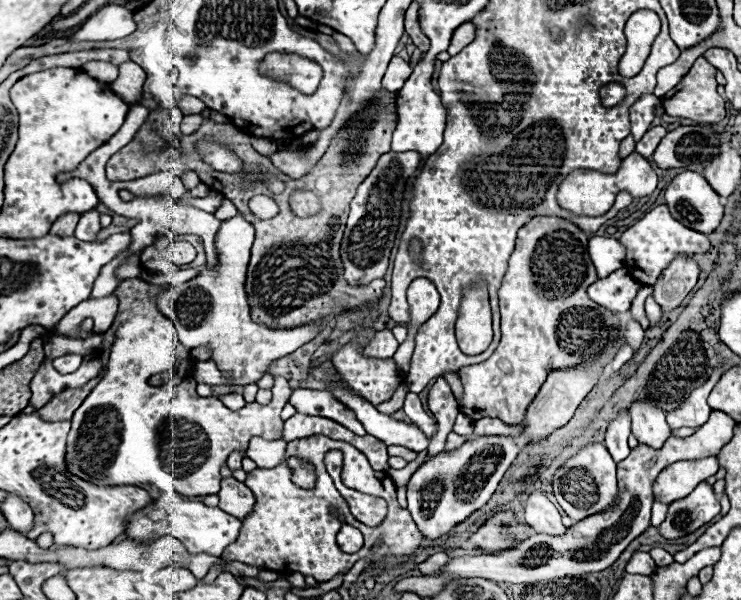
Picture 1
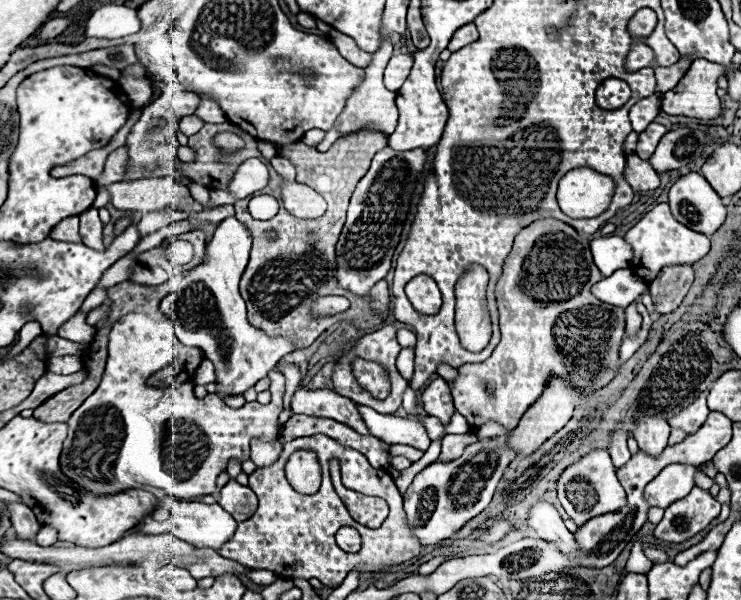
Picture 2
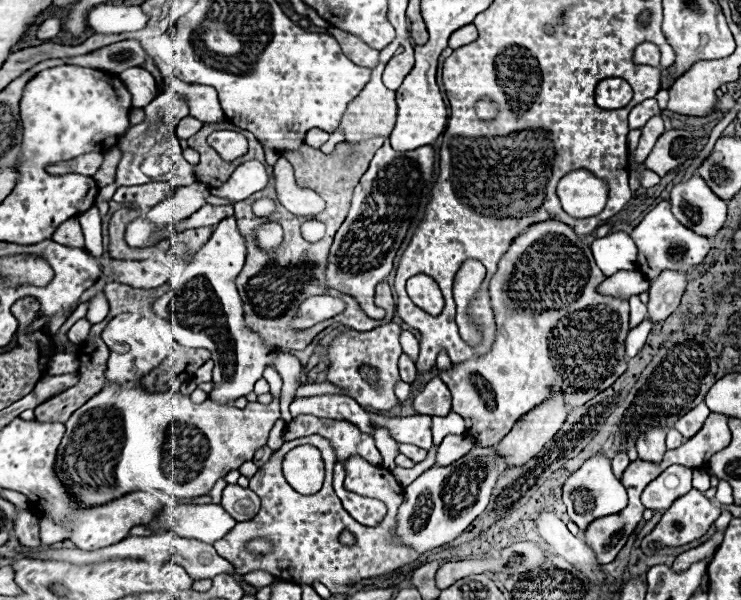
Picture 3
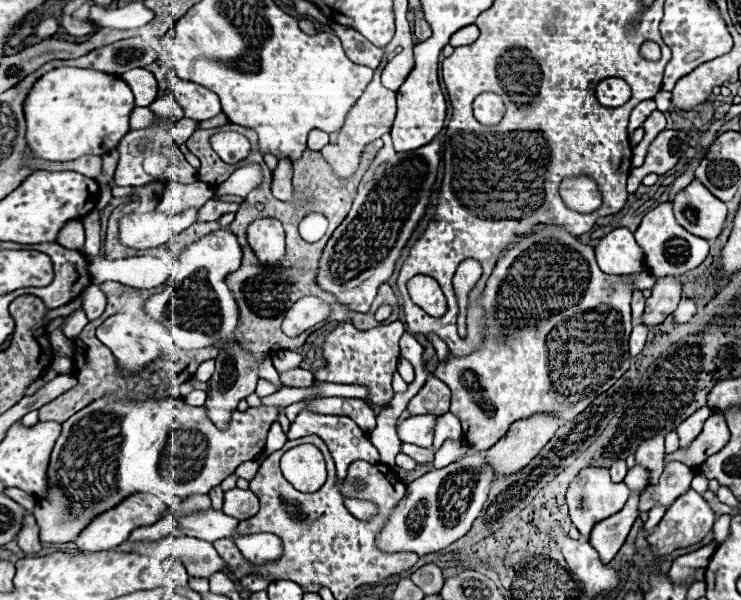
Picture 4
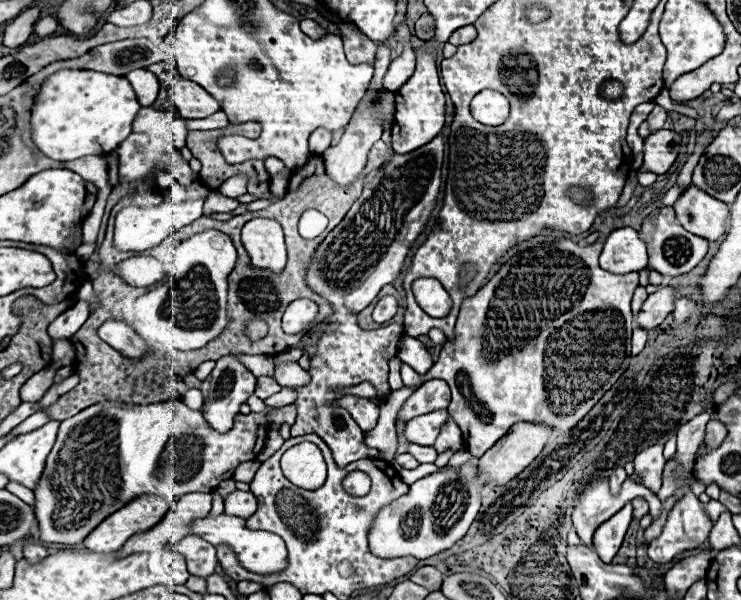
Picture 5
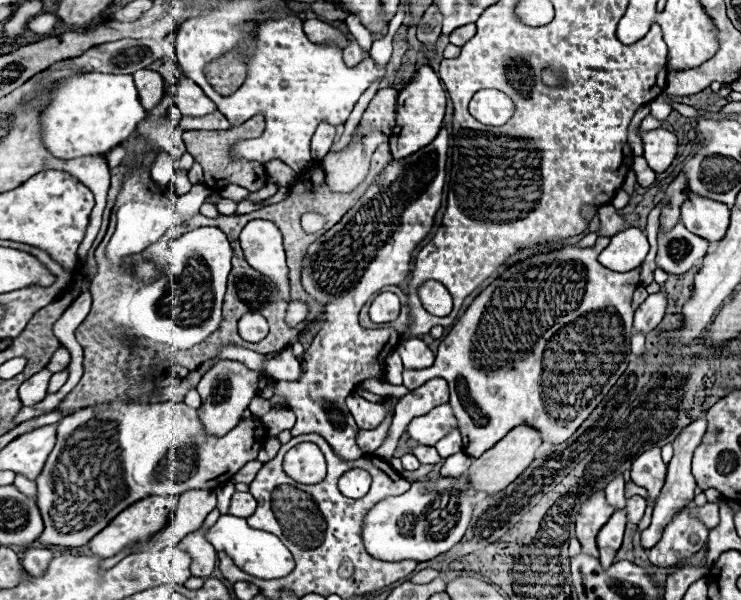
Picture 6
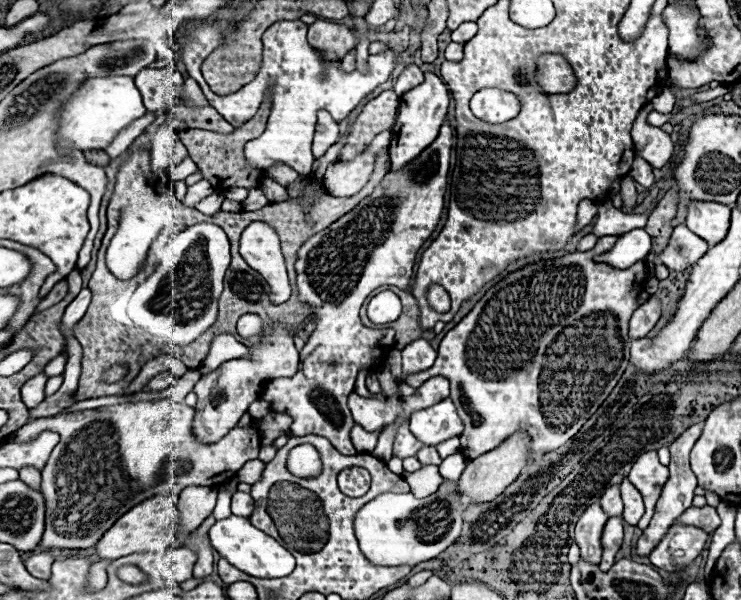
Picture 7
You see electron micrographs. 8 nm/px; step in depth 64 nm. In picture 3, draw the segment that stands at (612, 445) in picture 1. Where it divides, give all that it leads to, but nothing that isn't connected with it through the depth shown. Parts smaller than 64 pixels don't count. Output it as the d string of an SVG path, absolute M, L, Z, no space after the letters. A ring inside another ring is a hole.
M618 452L614 458L612 458L612 472L616 478L620 478L624 474L624 468L628 468L630 460L628 460L628 454L626 452Z

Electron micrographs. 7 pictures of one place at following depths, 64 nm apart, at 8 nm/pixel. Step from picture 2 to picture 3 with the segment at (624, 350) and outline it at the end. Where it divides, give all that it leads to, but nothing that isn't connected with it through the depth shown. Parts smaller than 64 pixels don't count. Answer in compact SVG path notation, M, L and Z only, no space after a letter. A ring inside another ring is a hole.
M646 318L642 323L638 324L636 328L632 328L632 330L628 332L628 338L626 338L626 354L628 354L628 356L636 356L636 354L640 352L652 327L653 323Z

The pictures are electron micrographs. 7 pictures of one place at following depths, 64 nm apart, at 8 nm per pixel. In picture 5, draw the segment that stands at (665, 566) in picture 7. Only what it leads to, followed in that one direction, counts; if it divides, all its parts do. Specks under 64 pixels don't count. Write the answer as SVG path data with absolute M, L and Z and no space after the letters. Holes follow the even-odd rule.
M688 492L668 514L658 540L650 542L648 556L658 564L666 564L676 554L698 548L708 538L710 528L712 522L708 520L700 500Z

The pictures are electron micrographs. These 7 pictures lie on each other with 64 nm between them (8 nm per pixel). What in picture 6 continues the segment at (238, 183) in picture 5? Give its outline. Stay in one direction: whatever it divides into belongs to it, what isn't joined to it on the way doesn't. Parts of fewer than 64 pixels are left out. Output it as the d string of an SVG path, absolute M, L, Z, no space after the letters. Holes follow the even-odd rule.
M230 184L230 186L226 186L226 188L220 192L220 196L222 196L222 198L234 200L234 202L242 202L242 200L246 200L246 196L248 196L248 194L250 194L250 192L248 192L246 188L236 186L236 184Z

